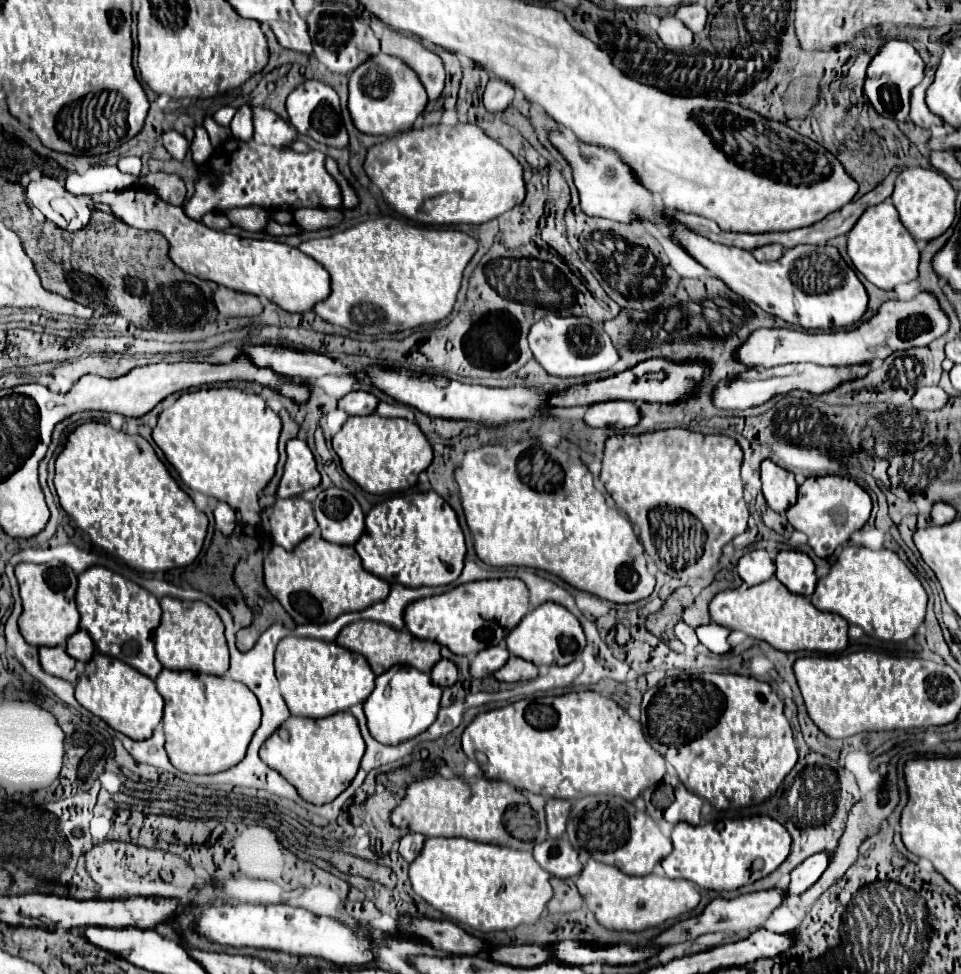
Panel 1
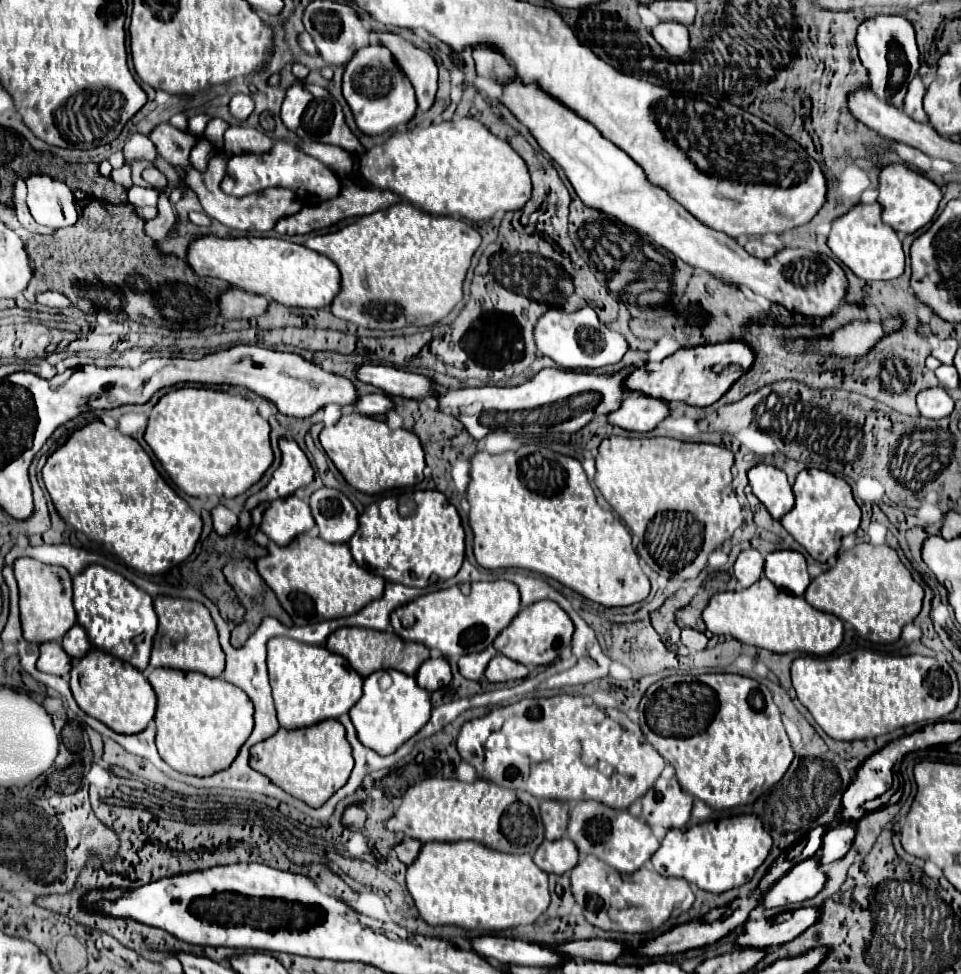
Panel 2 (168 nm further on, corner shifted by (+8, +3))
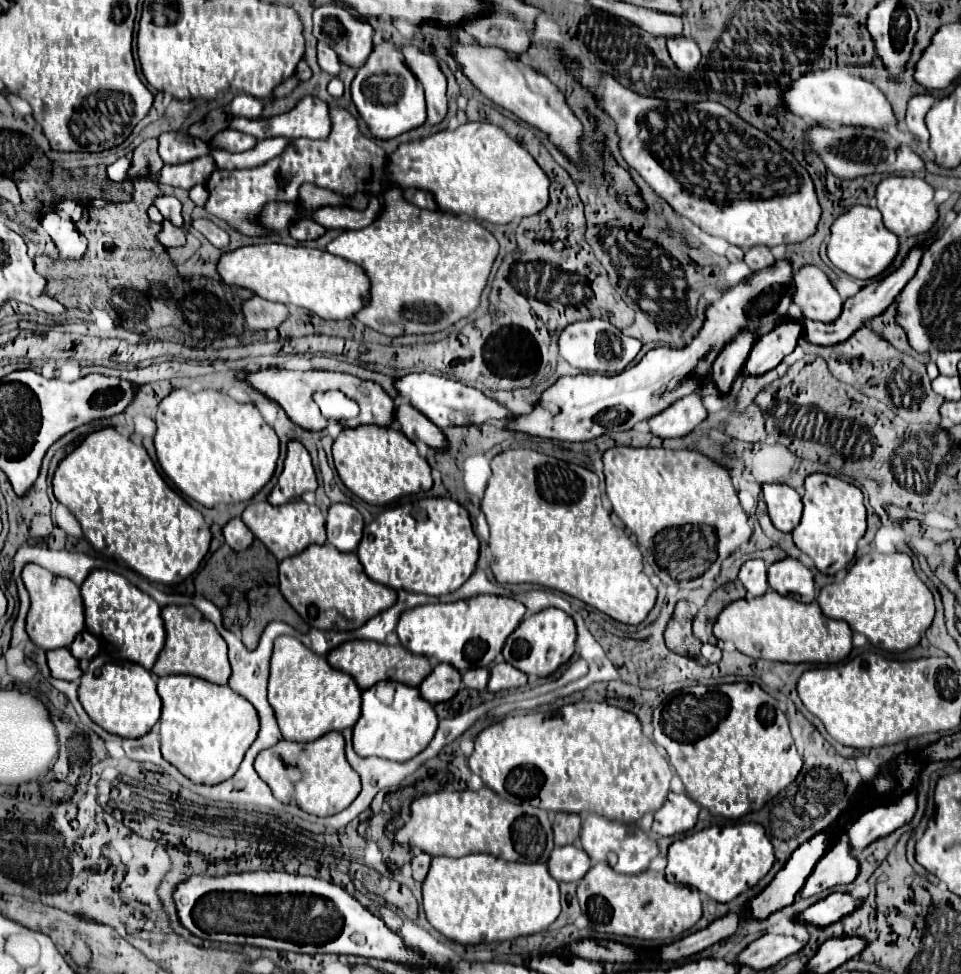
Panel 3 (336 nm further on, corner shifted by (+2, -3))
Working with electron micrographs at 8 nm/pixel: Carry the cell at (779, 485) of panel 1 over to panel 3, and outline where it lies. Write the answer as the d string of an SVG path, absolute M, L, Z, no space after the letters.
M764 485L762 491L772 525L782 533L790 533L802 517L800 495L788 485Z

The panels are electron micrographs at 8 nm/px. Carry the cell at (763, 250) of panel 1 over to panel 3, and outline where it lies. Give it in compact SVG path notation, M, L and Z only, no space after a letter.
M750 247L748 251L746 251L746 257L744 257L744 261L748 263L748 267L752 269L752 271L760 271L760 269L764 269L764 267L770 267L772 263L774 263L774 257L772 257L772 253L770 253L770 249L768 247Z

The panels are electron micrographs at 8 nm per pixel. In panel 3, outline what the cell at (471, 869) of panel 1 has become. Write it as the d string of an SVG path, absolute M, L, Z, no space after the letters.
M482 853L460 859L434 857L422 891L430 925L462 945L534 935L560 915L558 881L548 873L546 863L508 863Z

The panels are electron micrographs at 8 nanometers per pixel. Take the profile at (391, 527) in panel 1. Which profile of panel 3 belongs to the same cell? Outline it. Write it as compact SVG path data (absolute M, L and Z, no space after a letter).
M432 497L432 499L422 499L416 503L426 513L426 519L416 519L412 515L414 505L396 505L380 513L370 525L364 527L364 539L358 545L358 557L360 563L364 565L364 571L370 579L376 583L382 583L392 589L404 589L404 591L416 591L422 595L446 595L462 587L468 577L476 569L478 561L478 537L472 531L470 515L468 511L454 499L450 497Z

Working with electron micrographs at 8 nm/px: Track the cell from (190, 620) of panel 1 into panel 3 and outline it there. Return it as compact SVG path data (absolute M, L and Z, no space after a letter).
M166 605L162 607L162 619L166 627L166 643L152 667L152 673L158 677L186 673L202 677L216 685L226 685L230 679L230 661L226 655L226 643L216 627L208 619L204 619L204 615L192 605Z

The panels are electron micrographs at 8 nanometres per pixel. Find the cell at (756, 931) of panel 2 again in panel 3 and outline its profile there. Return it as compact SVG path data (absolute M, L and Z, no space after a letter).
M832 893L826 899L820 899L812 907L808 907L800 915L800 921L824 927L824 925L836 923L844 915L852 913L858 905L860 905L860 901L856 897L852 897L850 893Z

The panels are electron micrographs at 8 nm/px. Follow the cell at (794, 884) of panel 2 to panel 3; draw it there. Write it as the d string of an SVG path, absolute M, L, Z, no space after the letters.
M844 833L840 841L836 841L834 847L830 847L828 853L822 855L822 859L816 863L812 873L808 875L804 887L800 889L802 897L812 897L822 893L824 889L846 885L856 879L860 871L858 859L852 855L848 835Z

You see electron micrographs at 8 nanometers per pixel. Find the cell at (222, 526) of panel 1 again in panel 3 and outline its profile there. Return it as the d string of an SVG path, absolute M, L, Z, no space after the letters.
M232 519L226 523L224 527L224 537L226 537L226 543L234 549L234 551L242 551L242 549L248 549L254 541L254 535L252 531L244 525L242 519Z

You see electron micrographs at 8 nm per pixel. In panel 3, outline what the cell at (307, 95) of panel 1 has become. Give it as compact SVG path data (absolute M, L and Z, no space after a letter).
M304 97L292 111L276 117L262 117L256 121L234 117L230 127L256 137L258 141L268 137L326 139L332 131L328 103L318 97Z

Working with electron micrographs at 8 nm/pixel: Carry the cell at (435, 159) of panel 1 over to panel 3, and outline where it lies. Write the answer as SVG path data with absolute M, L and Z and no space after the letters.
M476 121L476 123L464 123L464 125L456 127L454 131L438 131L436 135L430 135L430 137L426 137L426 139L402 143L402 145L390 155L386 171L388 171L390 179L392 179L396 185L404 187L404 189L406 189L406 187L416 187L416 189L430 191L430 193L434 195L434 199L436 199L436 203L438 203L438 207L440 207L442 211L450 211L450 213L456 213L456 215L468 215L468 217L472 217L472 219L488 221L488 223L496 223L496 225L508 225L508 223L512 223L514 219L522 219L522 217L536 215L536 213L540 213L540 211L548 205L548 187L550 187L548 175L540 169L540 165L532 159L532 155L530 155L520 143L516 143L514 139L510 139L508 133L506 133L504 129L500 129L500 127L492 125L492 123L480 123L480 121Z

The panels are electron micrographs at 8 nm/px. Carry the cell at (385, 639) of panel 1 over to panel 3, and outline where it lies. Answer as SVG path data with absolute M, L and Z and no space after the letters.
M356 639L356 641L346 641L340 647L332 649L328 653L328 663L336 669L342 671L346 675L350 675L356 685L364 691L374 687L380 681L400 681L404 685L410 687L418 687L424 677L432 671L430 663L426 657L422 655L412 655L410 651L406 651L402 645L386 645L386 643L378 643L378 641L366 641L366 639Z

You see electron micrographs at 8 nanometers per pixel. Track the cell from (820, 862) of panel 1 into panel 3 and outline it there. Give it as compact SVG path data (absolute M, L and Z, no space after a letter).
M916 789L896 797L894 801L880 803L876 807L866 809L852 827L848 827L848 837L850 837L850 847L852 849L862 849L870 845L872 841L890 835L892 831L900 829L902 825L910 823L914 813L918 809L918 797Z

